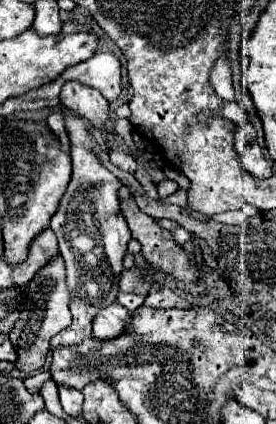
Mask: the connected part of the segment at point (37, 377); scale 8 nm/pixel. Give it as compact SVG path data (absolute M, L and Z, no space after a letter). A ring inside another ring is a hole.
M38 371L38 373L34 373L34 375L28 375L26 381L24 381L24 385L26 385L26 389L28 389L32 395L38 395L42 383L48 381L48 379L50 379L50 373L48 373L48 371Z

